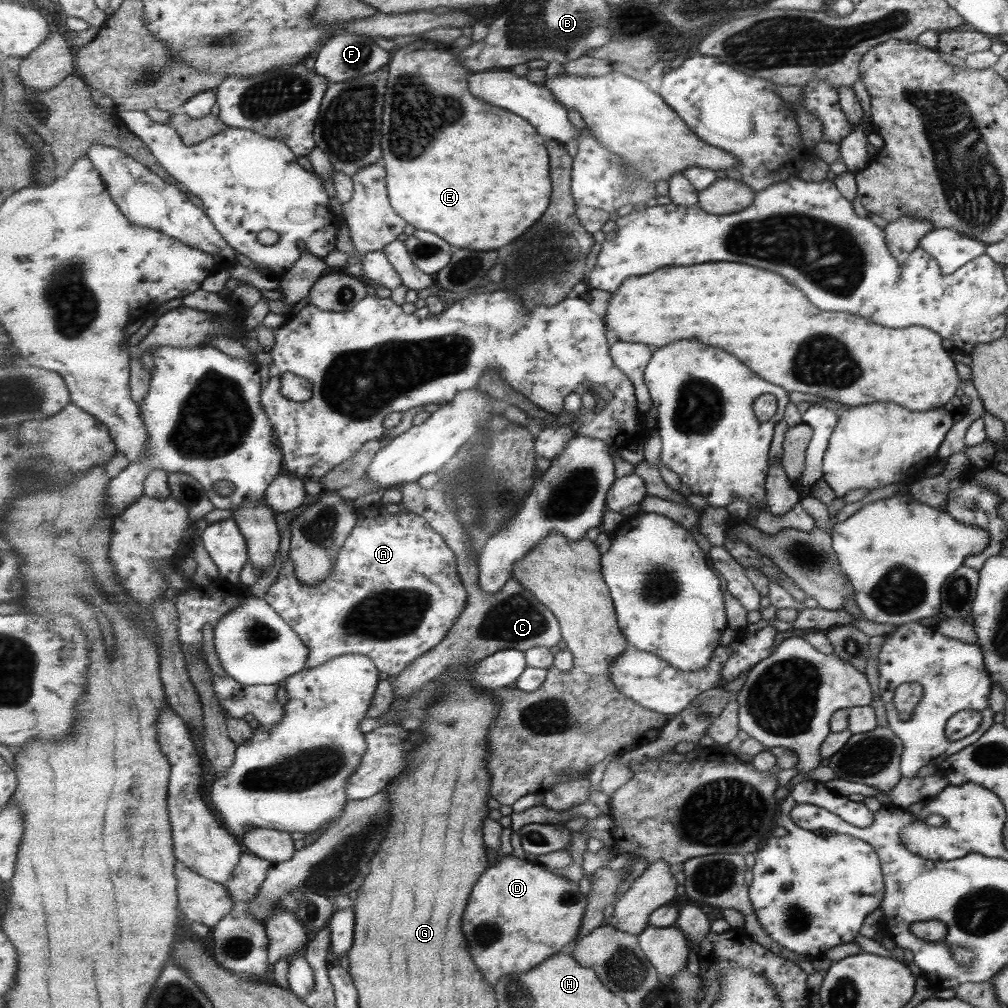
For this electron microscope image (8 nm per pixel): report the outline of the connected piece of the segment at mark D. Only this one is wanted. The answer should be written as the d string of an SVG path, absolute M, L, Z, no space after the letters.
M512 854L490 868L481 880L474 890L470 910L466 912L466 934L470 938L472 954L490 985L496 986L504 974L522 974L536 969L579 938L590 899L582 892L578 880L560 876L551 868Z

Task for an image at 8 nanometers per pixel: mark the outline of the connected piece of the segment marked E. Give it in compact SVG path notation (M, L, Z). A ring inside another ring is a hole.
M404 47L396 51L388 65L389 70L389 78L386 80L389 83L389 92L386 95L386 106L385 106L385 124L383 125L383 149L385 150L385 157L383 160L383 164L388 169L388 182L389 182L389 193L391 196L391 202L394 205L394 208L400 213L409 224L415 226L418 229L422 229L425 231L434 232L434 234L438 234L438 236L442 236L442 238L446 238L448 242L452 242L454 246L460 246L460 248L474 248L474 250L498 250L498 248L504 248L504 246L508 246L508 244L512 244L516 238L520 238L526 230L530 230L544 214L546 214L546 210L550 208L550 204L552 204L552 176L550 176L550 152L548 152L548 140L544 138L544 136L540 136L538 134L538 130L526 120L526 118L522 118L520 113L514 114L514 112L510 112L510 110L506 110L506 108L500 108L500 106L494 106L494 103L490 104L490 102L486 102L486 100L476 97L476 94L472 94L473 90L470 86L470 76L474 76L476 72L470 69L469 66L464 65L462 63L462 59L460 58L460 54L452 54L448 52L440 52L440 50L424 50L424 49L416 49L410 50L410 48Z

